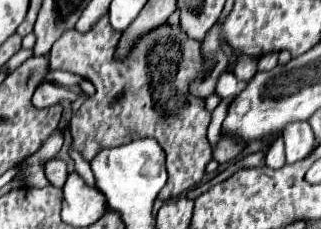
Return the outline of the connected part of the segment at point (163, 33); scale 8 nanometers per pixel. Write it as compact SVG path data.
M102 17L86 33L76 29L62 33L50 51L50 69L70 71L92 81L96 87L96 95L86 99L72 115L72 147L90 163L102 149L144 137L156 139L166 154L168 172L167 183L158 199L168 201L194 189L212 159L212 147L206 139L210 113L204 109L204 101L190 95L188 89L188 83L204 73L210 63L202 53L202 43L188 39L180 25L164 23L148 31L142 39L136 39L136 47L132 47L130 55L124 59L114 55L120 37L122 33L110 27L108 17Z

